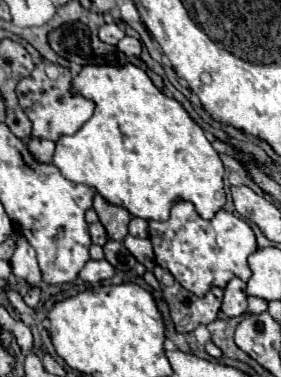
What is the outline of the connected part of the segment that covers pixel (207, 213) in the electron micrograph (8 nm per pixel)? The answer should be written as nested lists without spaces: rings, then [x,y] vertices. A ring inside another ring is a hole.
[[[132,64],[128,66],[84,66],[72,80],[72,90],[94,102],[92,118],[72,136],[62,136],[56,142],[52,164],[72,182],[92,186],[104,200],[126,208],[132,216],[144,220],[168,220],[174,202],[186,200],[196,206],[196,212],[210,220],[226,204],[222,186],[224,166],[218,152],[206,140],[202,128],[188,112],[172,98],[166,98],[148,78],[148,74]]]

